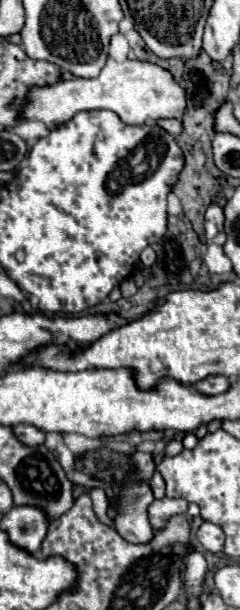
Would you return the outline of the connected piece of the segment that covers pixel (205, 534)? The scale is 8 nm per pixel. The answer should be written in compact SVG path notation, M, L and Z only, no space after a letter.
M202 522L202 526L196 530L196 538L210 552L218 554L224 550L224 532L212 522Z

